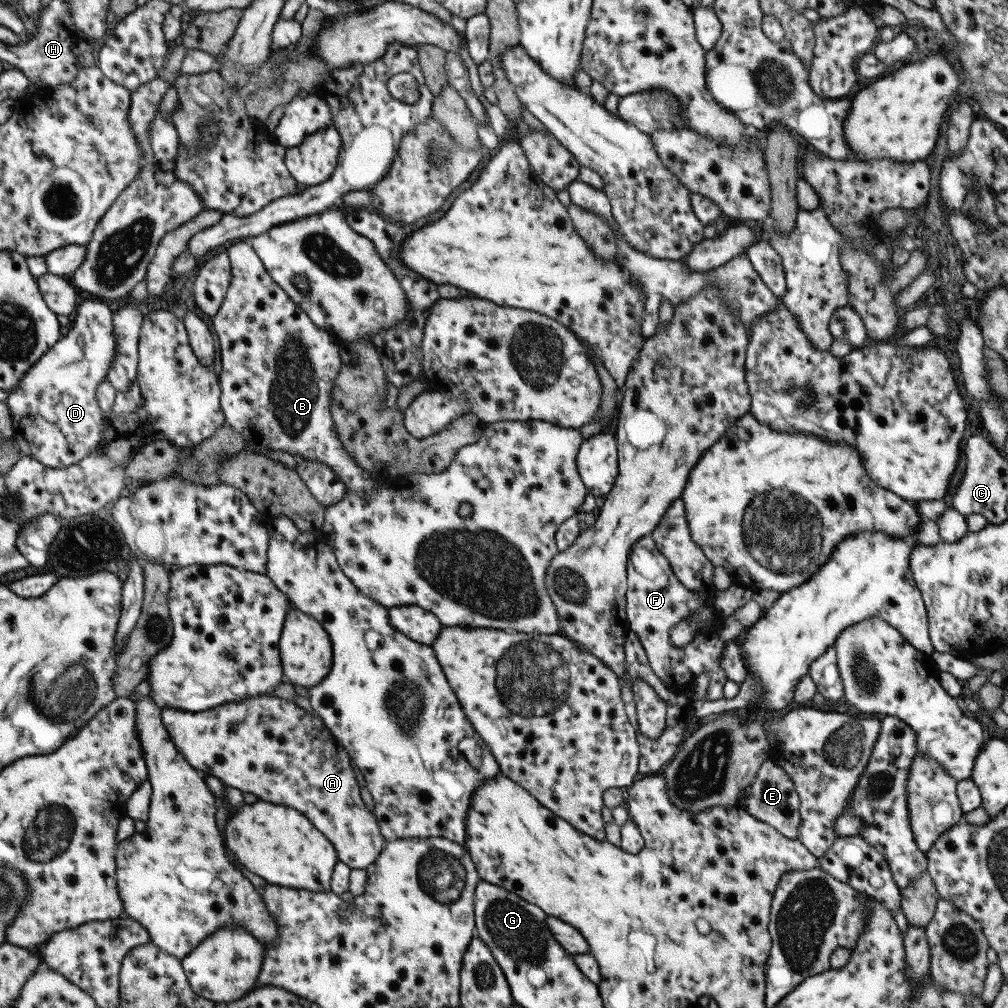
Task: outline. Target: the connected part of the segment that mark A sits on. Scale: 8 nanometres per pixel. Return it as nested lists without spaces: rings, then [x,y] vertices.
[[[270,693],[261,694],[261,696],[255,696],[255,698],[245,698],[241,702],[222,703],[219,706],[197,712],[165,707],[160,710],[160,716],[162,725],[168,732],[172,743],[178,752],[182,754],[182,757],[189,763],[189,766],[192,766],[199,773],[213,775],[229,787],[240,790],[242,793],[251,792],[259,801],[288,806],[299,811],[311,822],[315,829],[319,830],[322,836],[325,836],[329,840],[329,843],[335,850],[338,861],[343,862],[350,870],[365,870],[367,866],[373,864],[377,856],[380,856],[386,840],[383,839],[383,836],[379,832],[379,825],[377,825],[377,819],[375,819],[374,814],[363,805],[361,797],[359,797],[359,786],[355,781],[354,772],[349,764],[350,758],[347,751],[340,746],[339,742],[327,730],[317,715],[308,714],[305,710],[295,705],[293,701],[279,698],[273,695],[273,693]]]

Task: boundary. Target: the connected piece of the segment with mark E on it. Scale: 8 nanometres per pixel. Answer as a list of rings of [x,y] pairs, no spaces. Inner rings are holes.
[[[770,757],[759,766],[753,782],[746,789],[747,797],[739,806],[743,812],[765,824],[771,825],[779,834],[789,839],[797,839],[799,828],[798,794],[788,774],[781,770]]]

